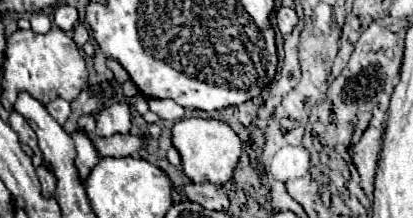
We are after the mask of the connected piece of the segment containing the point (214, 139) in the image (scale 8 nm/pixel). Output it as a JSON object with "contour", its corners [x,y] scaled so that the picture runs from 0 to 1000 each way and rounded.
{"contour":[[[448,541],[419,569],[419,670],[433,688],[443,734],[448,798],[472,835],[511,835],[521,853],[540,853],[564,817],[564,780],[584,725],[584,642],[559,596],[554,569],[530,550],[492,550],[492,541]]]}

